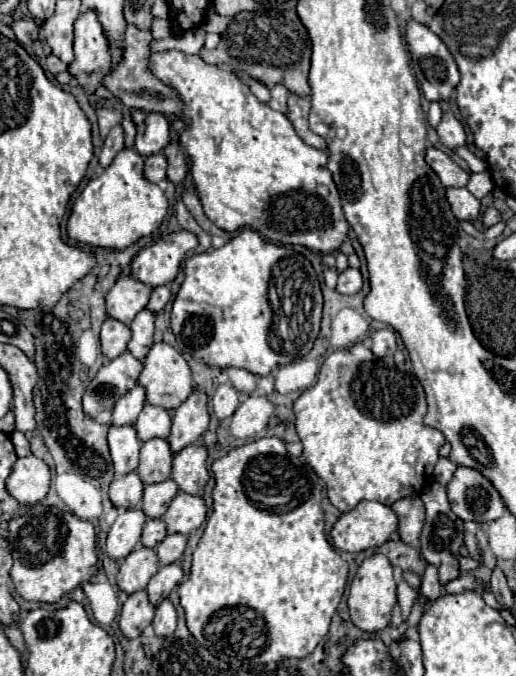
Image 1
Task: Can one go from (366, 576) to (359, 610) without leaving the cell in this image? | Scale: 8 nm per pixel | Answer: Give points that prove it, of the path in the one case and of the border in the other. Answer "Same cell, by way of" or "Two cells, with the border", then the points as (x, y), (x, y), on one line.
Same cell, by way of (358, 593)

